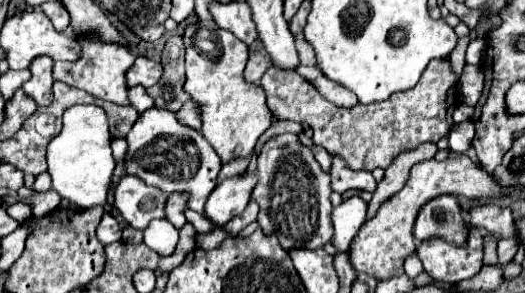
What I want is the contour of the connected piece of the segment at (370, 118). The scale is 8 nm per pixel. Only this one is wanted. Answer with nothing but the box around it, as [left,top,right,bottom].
[261,59,456,171]

